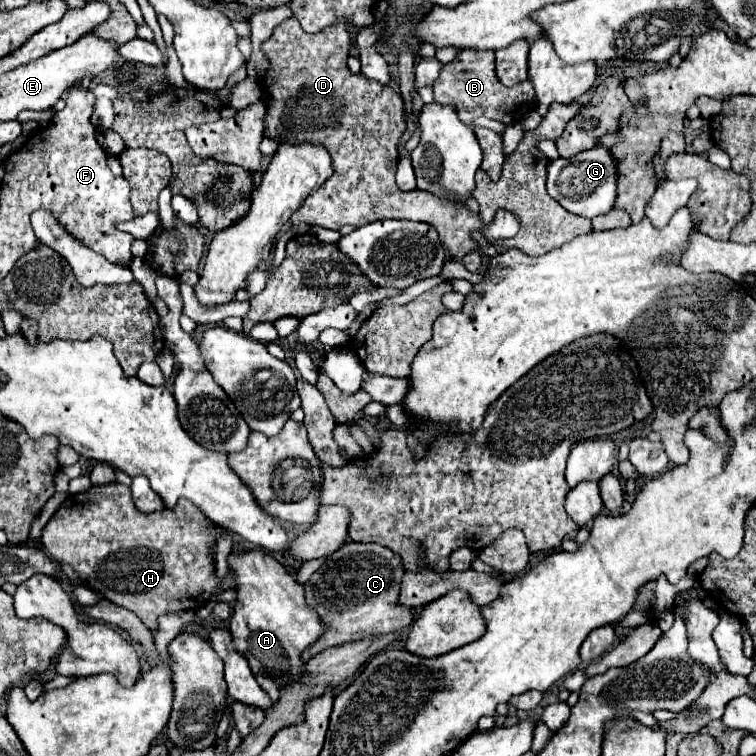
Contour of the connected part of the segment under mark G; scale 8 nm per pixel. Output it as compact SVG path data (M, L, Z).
M596 145L590 151L582 151L578 155L574 155L572 159L564 159L558 157L554 161L548 163L548 193L552 199L556 199L566 211L586 217L586 219L594 219L598 215L608 213L614 207L616 195L618 195L618 161L616 157L610 153L610 147L604 145Z

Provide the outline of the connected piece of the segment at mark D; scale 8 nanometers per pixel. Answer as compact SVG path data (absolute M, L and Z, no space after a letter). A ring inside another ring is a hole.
M290 17L282 21L272 37L262 43L262 51L270 59L270 69L266 71L264 79L260 81L260 87L270 93L272 101L266 113L266 135L274 135L278 143L298 143L298 141L322 141L324 147L330 149L332 155L332 167L334 175L318 189L314 191L304 205L290 217L292 223L306 223L306 225L318 225L326 229L340 229L344 225L362 227L372 221L380 219L408 219L408 221L424 221L428 225L434 225L438 231L438 237L450 257L454 261L462 261L464 255L478 251L482 253L480 245L474 241L472 233L480 231L486 241L492 245L496 239L502 237L514 237L520 229L520 221L506 209L498 209L494 215L494 221L486 225L480 217L480 213L470 211L464 203L454 199L444 199L438 195L432 195L422 189L412 191L400 191L394 181L396 173L396 161L398 161L398 139L406 131L406 115L404 115L404 103L402 97L392 87L382 87L376 81L370 81L362 75L350 73L346 59L350 49L350 37L352 23L346 19L338 19L334 25L318 31L318 33L306 33L302 25L298 25L296 17Z

